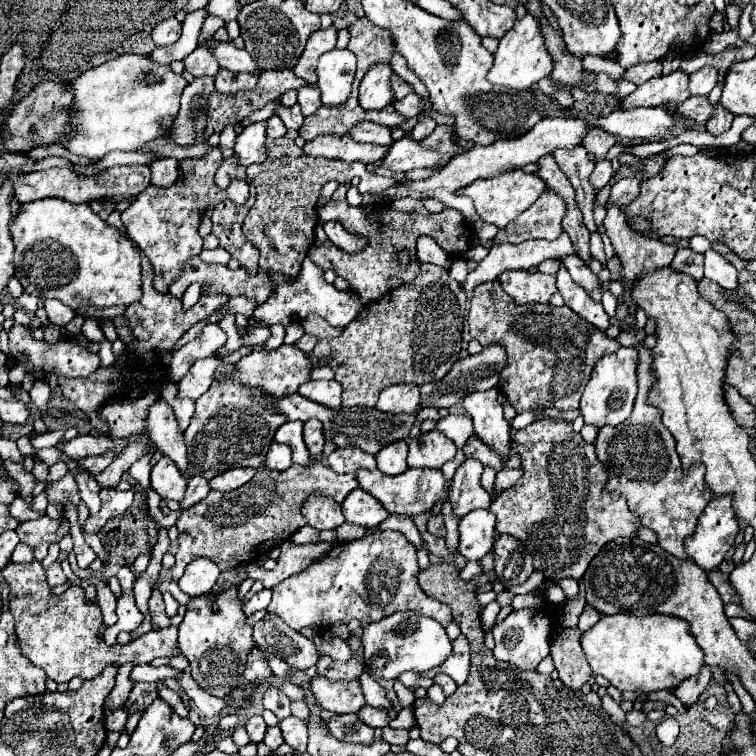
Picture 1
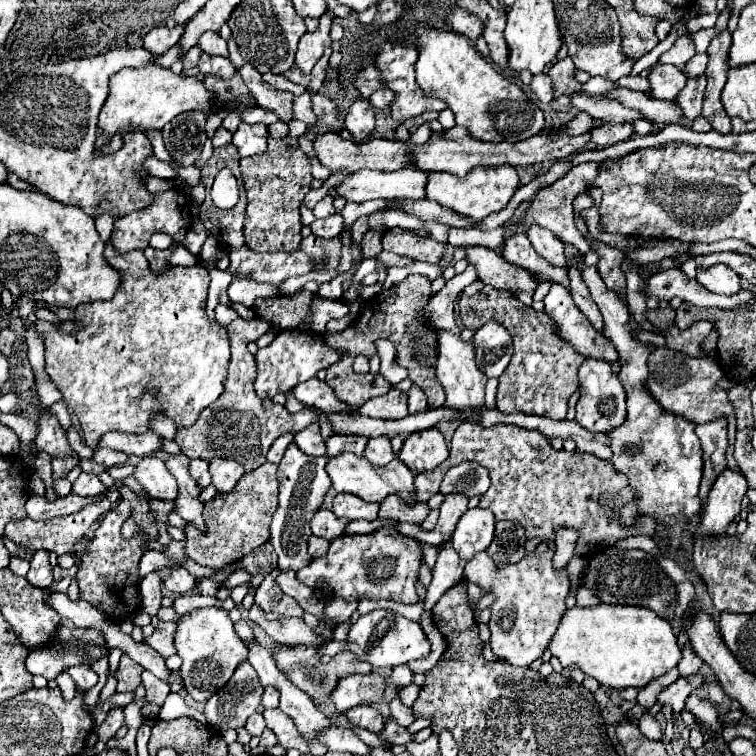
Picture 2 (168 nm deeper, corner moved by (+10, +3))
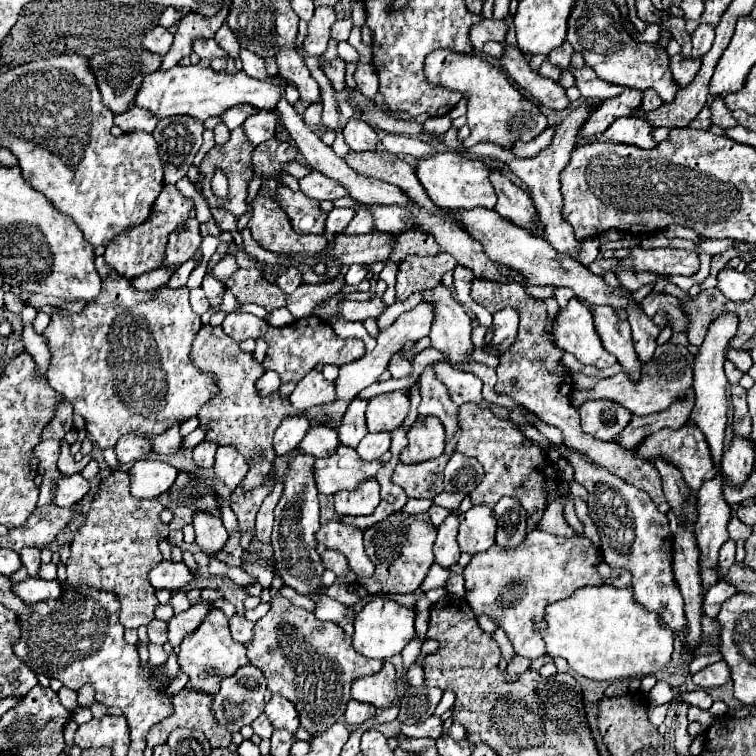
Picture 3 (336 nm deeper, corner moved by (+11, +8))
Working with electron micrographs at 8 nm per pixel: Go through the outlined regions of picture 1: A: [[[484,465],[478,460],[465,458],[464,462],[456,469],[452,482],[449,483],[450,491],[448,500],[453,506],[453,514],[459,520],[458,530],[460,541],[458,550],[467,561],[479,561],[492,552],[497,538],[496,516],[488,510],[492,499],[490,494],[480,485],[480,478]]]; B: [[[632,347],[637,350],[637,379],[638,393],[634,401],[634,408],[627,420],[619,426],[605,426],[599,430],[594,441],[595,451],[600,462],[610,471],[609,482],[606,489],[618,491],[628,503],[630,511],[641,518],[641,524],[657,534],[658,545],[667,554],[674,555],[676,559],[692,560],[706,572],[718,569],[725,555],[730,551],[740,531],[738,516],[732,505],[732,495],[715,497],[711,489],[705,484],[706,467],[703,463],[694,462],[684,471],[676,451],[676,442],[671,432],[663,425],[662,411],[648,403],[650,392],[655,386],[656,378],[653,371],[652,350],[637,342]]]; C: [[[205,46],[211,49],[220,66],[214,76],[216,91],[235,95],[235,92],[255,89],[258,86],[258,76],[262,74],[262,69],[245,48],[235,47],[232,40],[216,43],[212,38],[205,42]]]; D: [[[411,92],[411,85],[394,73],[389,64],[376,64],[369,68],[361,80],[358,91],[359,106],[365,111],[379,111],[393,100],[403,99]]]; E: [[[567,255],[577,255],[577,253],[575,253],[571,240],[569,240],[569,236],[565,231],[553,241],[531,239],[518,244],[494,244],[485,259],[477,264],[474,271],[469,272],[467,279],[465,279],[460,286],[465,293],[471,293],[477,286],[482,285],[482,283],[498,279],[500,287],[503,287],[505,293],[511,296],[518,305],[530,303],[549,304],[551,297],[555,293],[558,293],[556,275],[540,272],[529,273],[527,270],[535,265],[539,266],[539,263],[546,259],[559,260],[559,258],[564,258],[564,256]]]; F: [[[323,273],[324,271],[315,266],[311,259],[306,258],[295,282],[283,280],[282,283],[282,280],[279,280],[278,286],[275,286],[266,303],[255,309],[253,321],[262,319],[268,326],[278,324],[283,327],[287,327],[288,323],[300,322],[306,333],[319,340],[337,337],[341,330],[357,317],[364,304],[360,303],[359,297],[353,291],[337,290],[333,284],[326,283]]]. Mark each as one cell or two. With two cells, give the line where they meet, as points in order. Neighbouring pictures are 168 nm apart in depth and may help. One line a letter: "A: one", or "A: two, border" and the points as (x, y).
A: two, border (487, 509), (474, 508), (459, 520)
B: two, border (714, 496), (706, 504), (698, 517), (694, 532), (685, 541), (685, 551), (690, 559)
C: two, border (220, 68), (252, 73), (257, 76)
D: two, border (393, 72), (389, 78), (393, 99)
E: two, border (526, 270), (507, 269), (502, 271), (498, 278)
F: two, border (300, 322), (307, 314), (313, 312), (337, 327), (340, 331)

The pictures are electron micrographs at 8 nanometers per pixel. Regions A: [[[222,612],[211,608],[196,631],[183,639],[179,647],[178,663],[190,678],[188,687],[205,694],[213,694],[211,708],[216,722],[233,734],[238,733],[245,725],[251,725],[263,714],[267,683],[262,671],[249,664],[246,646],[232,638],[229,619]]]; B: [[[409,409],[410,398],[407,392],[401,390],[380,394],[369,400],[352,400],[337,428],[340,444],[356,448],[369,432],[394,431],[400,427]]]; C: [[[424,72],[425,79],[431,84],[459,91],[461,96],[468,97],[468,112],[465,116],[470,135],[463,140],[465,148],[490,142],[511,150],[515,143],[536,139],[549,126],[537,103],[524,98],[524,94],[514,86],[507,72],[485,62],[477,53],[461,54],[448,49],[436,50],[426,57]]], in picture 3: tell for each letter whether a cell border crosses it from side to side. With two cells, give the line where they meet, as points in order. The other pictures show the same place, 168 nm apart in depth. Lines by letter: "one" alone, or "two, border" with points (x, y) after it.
A: two, border (249, 664), (240, 667), (230, 676), (226, 676), (220, 682), (218, 690), (213, 694)
B: two, border (369, 400), (364, 411), (364, 422), (368, 432)
C: one

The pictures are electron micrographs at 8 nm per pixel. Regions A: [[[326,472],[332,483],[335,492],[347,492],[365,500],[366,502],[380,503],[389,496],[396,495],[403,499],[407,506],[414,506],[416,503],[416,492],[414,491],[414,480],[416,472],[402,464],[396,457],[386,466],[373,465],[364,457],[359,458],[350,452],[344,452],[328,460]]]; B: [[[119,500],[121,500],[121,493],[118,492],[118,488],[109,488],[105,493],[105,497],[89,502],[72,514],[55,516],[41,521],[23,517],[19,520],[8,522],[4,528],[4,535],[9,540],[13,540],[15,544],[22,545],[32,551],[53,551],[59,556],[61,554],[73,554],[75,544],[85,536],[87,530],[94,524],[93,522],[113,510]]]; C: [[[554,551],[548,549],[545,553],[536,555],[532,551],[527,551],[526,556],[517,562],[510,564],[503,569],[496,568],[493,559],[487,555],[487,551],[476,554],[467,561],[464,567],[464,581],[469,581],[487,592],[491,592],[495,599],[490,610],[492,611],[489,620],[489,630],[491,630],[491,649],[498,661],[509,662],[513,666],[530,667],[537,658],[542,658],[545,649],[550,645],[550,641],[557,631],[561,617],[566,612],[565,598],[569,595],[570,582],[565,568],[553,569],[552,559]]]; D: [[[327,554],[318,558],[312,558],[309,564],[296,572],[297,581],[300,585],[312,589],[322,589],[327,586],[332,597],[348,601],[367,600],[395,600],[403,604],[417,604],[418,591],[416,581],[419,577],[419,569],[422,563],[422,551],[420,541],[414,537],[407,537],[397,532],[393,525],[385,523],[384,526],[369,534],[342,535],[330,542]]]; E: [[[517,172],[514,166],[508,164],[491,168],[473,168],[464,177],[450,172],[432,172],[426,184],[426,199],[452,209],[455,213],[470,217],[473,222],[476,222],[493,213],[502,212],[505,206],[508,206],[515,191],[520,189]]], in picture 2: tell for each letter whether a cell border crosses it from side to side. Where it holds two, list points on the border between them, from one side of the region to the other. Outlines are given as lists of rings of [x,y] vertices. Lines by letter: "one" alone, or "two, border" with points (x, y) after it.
A: one
B: one
C: one
D: one
E: one

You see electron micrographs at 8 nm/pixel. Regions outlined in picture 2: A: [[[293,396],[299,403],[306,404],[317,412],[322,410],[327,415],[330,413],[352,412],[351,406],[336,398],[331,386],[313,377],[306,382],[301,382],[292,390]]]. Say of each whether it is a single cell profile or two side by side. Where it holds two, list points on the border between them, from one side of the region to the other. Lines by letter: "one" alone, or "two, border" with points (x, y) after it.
A: one

